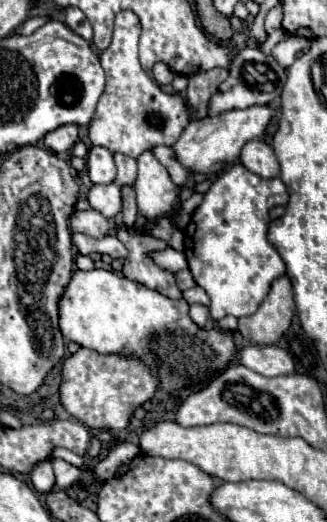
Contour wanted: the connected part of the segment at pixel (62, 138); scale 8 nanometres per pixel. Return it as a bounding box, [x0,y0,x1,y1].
[44,125,78,153]

